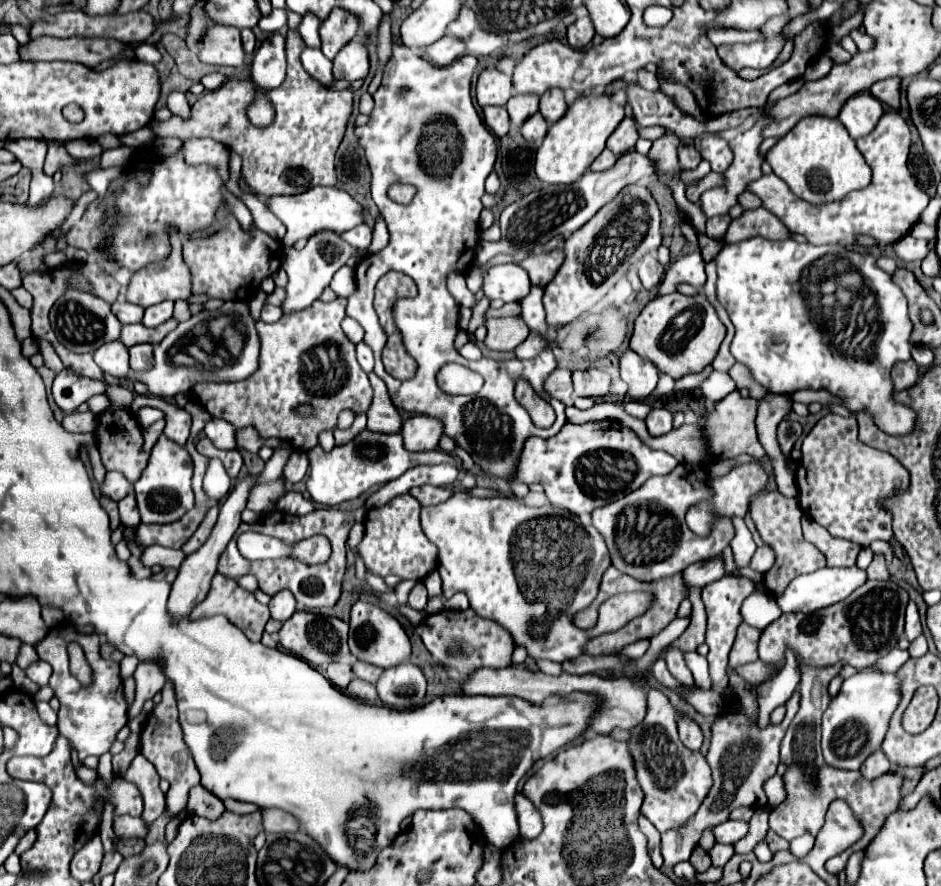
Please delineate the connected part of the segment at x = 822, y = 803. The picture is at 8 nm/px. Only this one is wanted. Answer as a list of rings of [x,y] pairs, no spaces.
[[[803,662],[799,664],[801,708],[795,714],[793,722],[789,724],[787,734],[781,742],[781,762],[789,766],[787,774],[783,776],[785,788],[787,788],[787,800],[771,810],[769,826],[773,832],[783,836],[785,840],[793,840],[795,836],[803,836],[803,834],[817,836],[825,824],[825,814],[827,814],[829,804],[841,798],[849,804],[851,812],[855,814],[855,818],[859,818],[859,824],[863,828],[863,836],[857,842],[857,850],[861,850],[873,840],[873,836],[883,826],[885,818],[891,812],[895,812],[895,808],[899,806],[901,786],[905,778],[903,774],[883,774],[875,780],[869,780],[861,772],[847,772],[847,770],[831,768],[825,764],[821,756],[821,716],[831,702],[827,686],[841,672],[843,666],[845,666],[843,662],[833,664],[833,666],[823,666],[823,668],[815,668]]]

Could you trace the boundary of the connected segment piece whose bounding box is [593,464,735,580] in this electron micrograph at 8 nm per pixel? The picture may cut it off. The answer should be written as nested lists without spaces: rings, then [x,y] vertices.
[[[679,464],[673,472],[653,476],[635,492],[593,512],[593,526],[603,534],[617,570],[631,574],[637,580],[657,580],[685,570],[687,564],[715,558],[729,546],[735,536],[735,528],[725,516],[715,516],[709,536],[697,536],[685,524],[687,510],[693,504],[707,502],[711,498],[713,490],[709,484]]]

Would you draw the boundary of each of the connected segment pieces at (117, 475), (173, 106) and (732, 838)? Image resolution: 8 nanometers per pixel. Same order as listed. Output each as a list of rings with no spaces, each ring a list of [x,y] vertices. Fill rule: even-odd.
[[[107,472],[107,476],[105,476],[103,484],[99,486],[99,490],[101,490],[103,496],[109,496],[111,500],[117,502],[117,500],[121,500],[123,496],[129,494],[131,484],[127,484],[127,480],[121,472]]]
[[[181,92],[171,94],[169,100],[167,100],[167,106],[169,106],[169,110],[171,110],[173,114],[183,116],[183,118],[189,118],[189,104],[187,104],[185,94],[181,94]]]
[[[727,820],[717,828],[713,828],[713,836],[715,836],[715,842],[719,844],[735,844],[747,834],[747,828],[749,824],[743,820]]]

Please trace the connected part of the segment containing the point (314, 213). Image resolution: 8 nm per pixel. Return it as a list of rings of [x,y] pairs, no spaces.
[[[311,188],[297,196],[273,196],[267,200],[267,208],[285,224],[285,246],[291,248],[297,240],[311,236],[311,232],[317,232],[319,228],[335,228],[335,232],[351,230],[365,222],[365,212],[357,200],[353,200],[347,192],[337,188]]]

